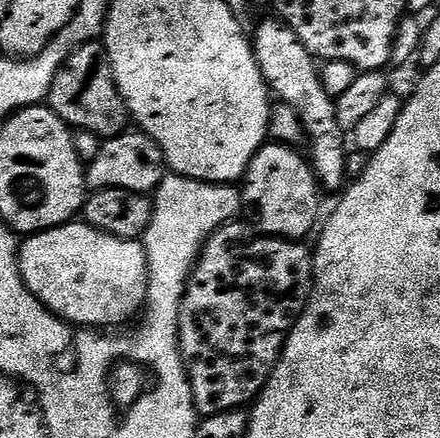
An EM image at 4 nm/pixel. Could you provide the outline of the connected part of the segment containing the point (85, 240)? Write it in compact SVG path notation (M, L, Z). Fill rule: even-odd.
M82 220L30 235L19 247L19 271L29 292L72 326L123 328L126 322L134 323L147 304L147 253L142 241L94 230Z

